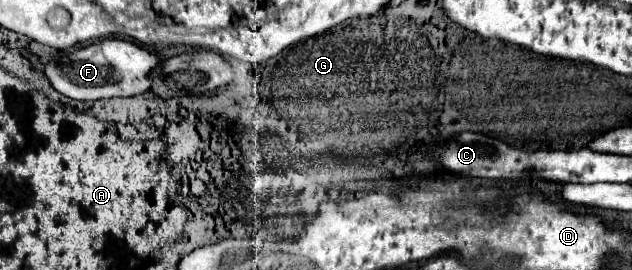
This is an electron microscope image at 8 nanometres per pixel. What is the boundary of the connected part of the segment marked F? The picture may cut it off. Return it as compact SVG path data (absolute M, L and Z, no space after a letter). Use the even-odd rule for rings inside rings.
M104 38L80 50L66 54L60 60L52 60L46 66L44 76L60 94L74 100L98 100L98 98L114 98L114 96L136 96L144 94L150 88L148 72L158 66L158 56L150 50L118 38Z

